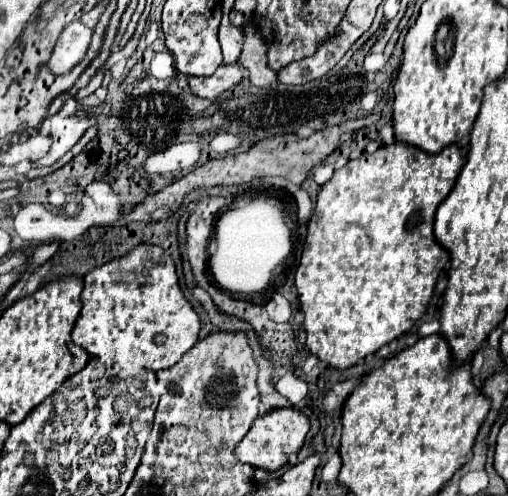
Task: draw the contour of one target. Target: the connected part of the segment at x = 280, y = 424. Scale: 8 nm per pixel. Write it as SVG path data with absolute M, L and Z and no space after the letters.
M277 408L267 412L265 416L259 416L251 430L245 434L245 438L237 444L235 454L241 462L251 464L253 468L263 468L267 472L275 472L283 468L291 454L297 454L305 442L305 436L309 432L309 420L305 414L293 408Z

